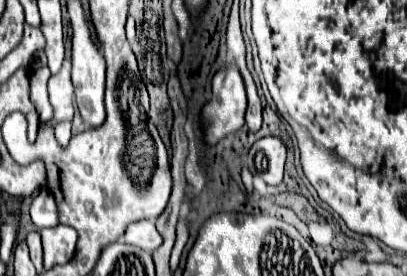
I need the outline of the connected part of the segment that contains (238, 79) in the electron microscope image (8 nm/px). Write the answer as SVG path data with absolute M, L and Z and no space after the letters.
M230 65L220 69L212 79L212 99L202 109L202 125L206 125L206 143L216 145L226 135L244 125L246 87L240 71Z

